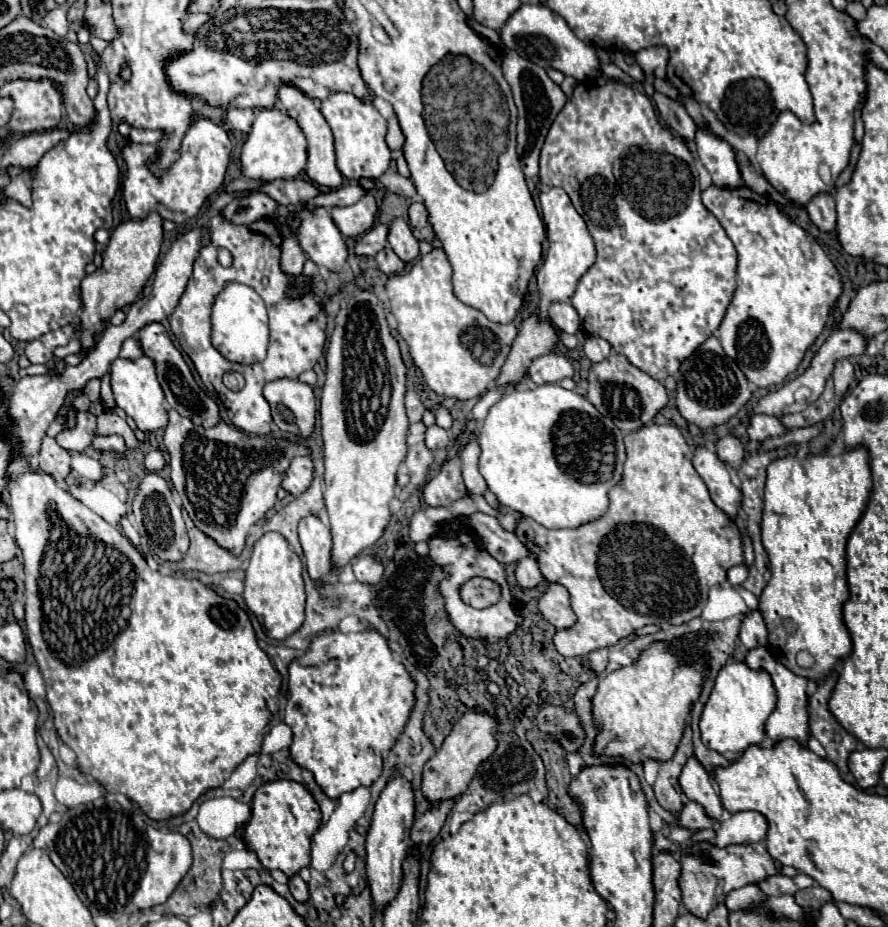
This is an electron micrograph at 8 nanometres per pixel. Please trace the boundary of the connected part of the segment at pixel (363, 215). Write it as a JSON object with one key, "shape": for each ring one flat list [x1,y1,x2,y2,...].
{"shape":[[368,192,364,194,364,198,360,198,360,202,346,206,346,208,332,208,330,216,336,222,338,230,348,236,348,238,356,238,364,232,368,232,374,224,374,216,376,216,376,200,374,196]]}

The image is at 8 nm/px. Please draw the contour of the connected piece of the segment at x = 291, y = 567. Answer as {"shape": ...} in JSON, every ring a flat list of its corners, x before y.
{"shape":[[264,534,252,550,250,566,246,570,246,588,244,602,254,614,262,614,264,628,270,638,286,640,292,636,304,622,304,580,302,580,302,562,290,550,288,542,276,534]]}

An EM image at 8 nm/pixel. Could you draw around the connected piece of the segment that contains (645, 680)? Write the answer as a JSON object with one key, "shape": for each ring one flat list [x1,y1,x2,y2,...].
{"shape":[[654,642,646,652,640,654,640,658,632,666,624,666,600,680,598,690,592,698,592,720,598,728,598,736,594,740,594,754,620,756,634,764,644,764,646,760,668,762,680,744,690,706,700,696,702,680,704,668,700,664,682,664,678,662,676,654,668,652,664,644]]}

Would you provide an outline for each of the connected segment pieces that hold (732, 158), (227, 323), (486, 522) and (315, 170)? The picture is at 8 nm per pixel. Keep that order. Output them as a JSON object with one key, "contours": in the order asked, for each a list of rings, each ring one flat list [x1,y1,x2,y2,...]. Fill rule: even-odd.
{"contours":[[[696,132,696,146,702,164,710,172,712,180,716,186,724,188,738,188,742,186,742,176,738,170,736,154,728,142,718,138,716,134,710,132]],[[228,284,216,296,216,302,214,302,214,308,212,308,212,344,224,358,228,358,232,362,254,364,254,362,262,362,266,358,266,348,268,348,269,344,266,306,264,306,264,300,250,286],[238,304,240,304,238,310,244,310,246,318,244,318,244,324,242,324,242,318,240,318,238,326,236,326,236,324,232,324,232,310]],[[482,512,472,514,468,518,468,526,480,536,482,546,488,550,488,554,500,564,512,564,530,554,528,548,516,538,516,534,506,532,494,516,486,516]],[[280,86,278,88,278,94,280,94,280,102,286,110,286,114,290,118,296,118,296,124,300,126,306,142,308,142,308,166,306,166,306,176,320,188,340,188,342,186,342,174,340,170,336,168,336,162,334,162,334,142,332,142,332,132,330,132,330,126,326,124,324,116,320,114,318,106,314,104,312,98,304,96,298,88,294,86]]]}

